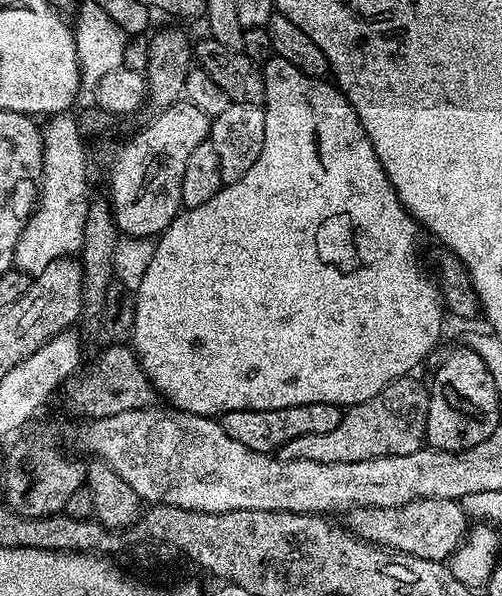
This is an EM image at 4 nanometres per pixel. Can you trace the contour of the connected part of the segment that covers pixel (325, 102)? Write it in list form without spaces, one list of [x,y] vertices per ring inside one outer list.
[[[273,55],[269,61],[264,62],[262,72],[264,74],[263,107],[266,115],[266,139],[262,139],[262,155],[258,155],[258,159],[254,159],[254,167],[250,167],[250,171],[246,171],[246,175],[242,175],[236,181],[227,182],[220,188],[214,195],[214,199],[206,199],[206,203],[202,203],[202,207],[185,208],[177,213],[176,218],[164,228],[164,232],[155,238],[154,259],[150,259],[150,267],[146,267],[146,275],[142,275],[142,283],[134,290],[135,309],[130,348],[135,353],[137,360],[140,361],[141,367],[146,371],[150,383],[156,388],[157,394],[163,400],[164,397],[168,400],[165,402],[171,408],[181,409],[183,413],[193,413],[213,419],[239,409],[281,409],[282,407],[298,407],[306,403],[330,403],[347,407],[366,403],[366,399],[374,399],[374,395],[378,395],[378,391],[386,388],[391,381],[409,376],[413,371],[416,371],[416,368],[435,351],[436,344],[440,341],[440,332],[444,329],[444,317],[446,318],[444,303],[440,299],[439,284],[433,280],[430,273],[430,278],[428,278],[428,273],[420,266],[420,257],[416,254],[420,249],[421,226],[406,212],[404,204],[398,199],[382,163],[378,163],[378,155],[374,155],[374,147],[370,143],[352,104],[344,98],[344,94],[336,88],[331,80],[306,75],[302,71],[298,71],[298,67],[294,67],[294,63],[286,63],[286,59],[281,57]]]

